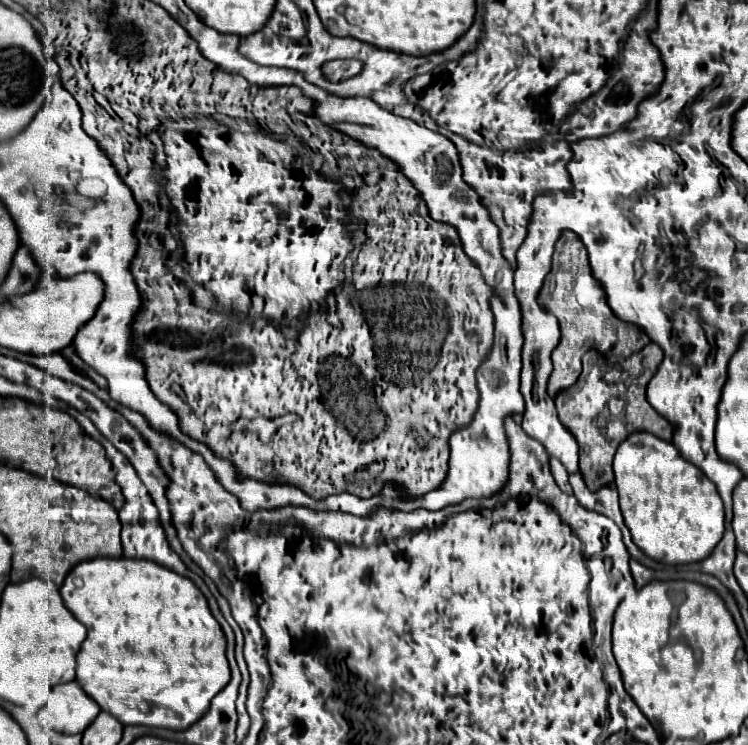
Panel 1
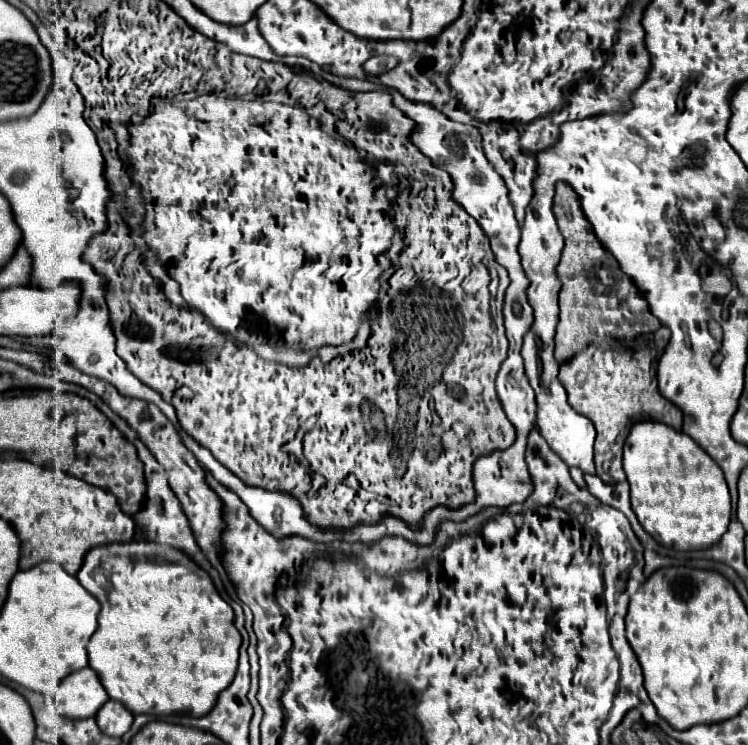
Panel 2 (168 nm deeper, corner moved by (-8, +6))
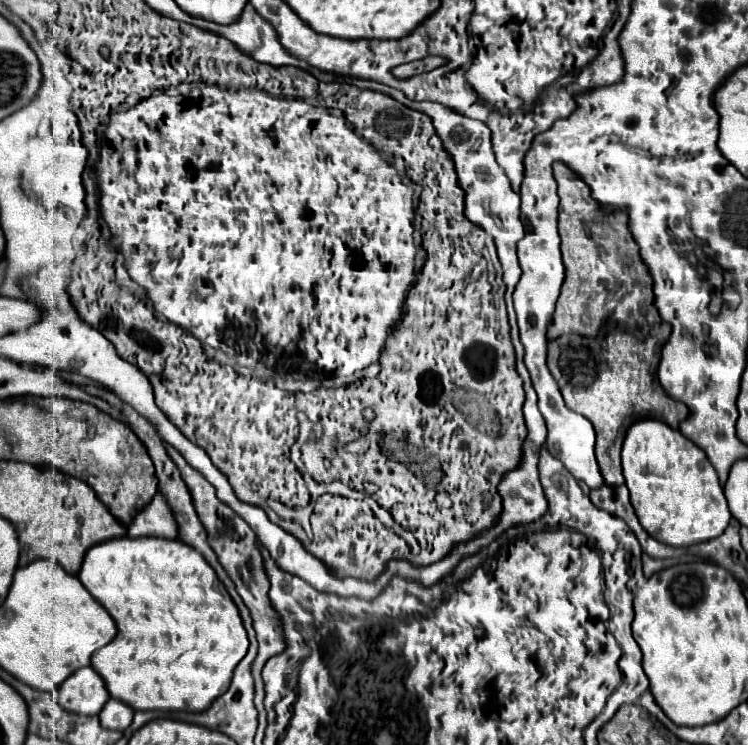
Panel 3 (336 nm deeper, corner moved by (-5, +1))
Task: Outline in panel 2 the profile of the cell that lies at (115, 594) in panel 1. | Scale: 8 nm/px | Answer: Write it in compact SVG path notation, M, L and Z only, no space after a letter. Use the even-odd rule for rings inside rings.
M133 540L132 543L90 549L76 577L100 603L98 629L88 643L88 665L98 673L110 699L126 705L134 715L206 715L214 707L218 693L234 681L242 643L234 627L234 611L218 595L206 571L180 549Z

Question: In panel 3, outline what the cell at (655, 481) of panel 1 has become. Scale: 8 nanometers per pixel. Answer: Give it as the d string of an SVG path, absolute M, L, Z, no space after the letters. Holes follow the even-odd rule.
M659 420L635 422L623 442L621 465L641 526L669 546L691 546L723 534L731 520L715 468L701 448Z

